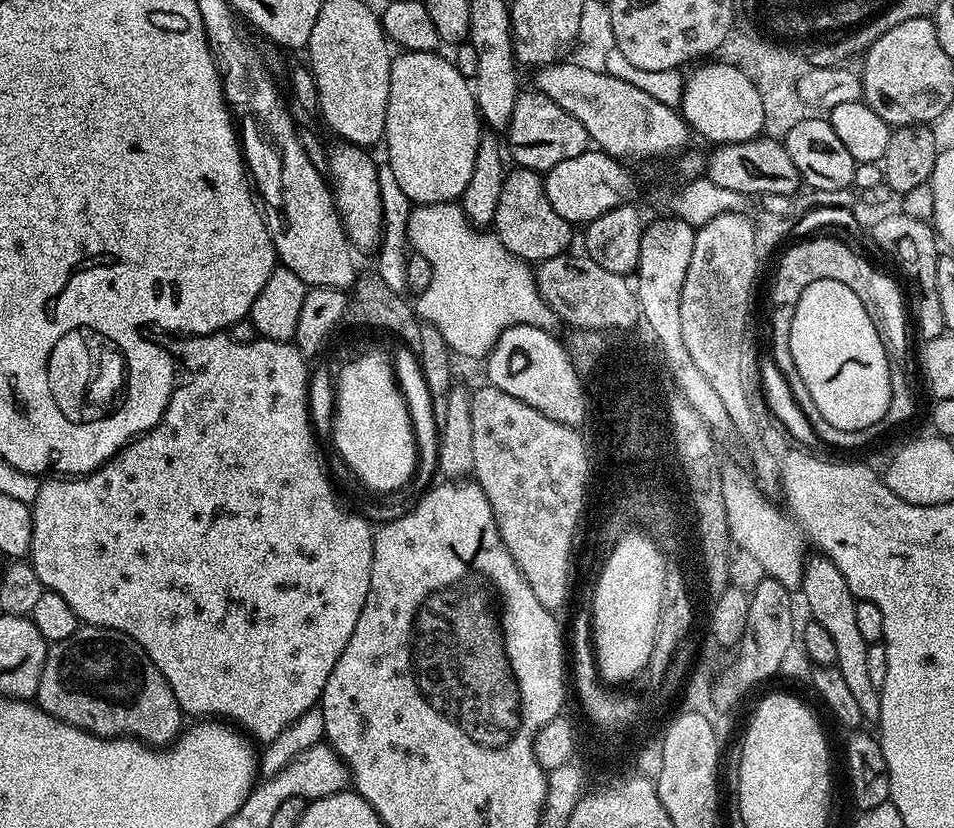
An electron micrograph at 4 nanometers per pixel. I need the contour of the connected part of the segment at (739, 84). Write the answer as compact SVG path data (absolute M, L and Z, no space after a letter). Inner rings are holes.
M704 62L699 65L699 67L701 66L701 68L698 69L697 72L694 73L688 81L685 82L684 93L682 93L680 96L680 104L678 103L678 108L683 115L685 122L688 123L689 129L691 129L691 131L695 133L695 135L697 132L698 135L705 136L705 138L708 140L713 140L711 143L716 146L722 144L741 144L742 142L746 142L747 140L757 139L757 137L759 137L761 133L764 132L764 114L762 98L759 97L759 90L755 82L753 82L752 78L748 77L742 69L736 68L734 65L726 64L723 62L715 62L716 64L708 63L712 62Z

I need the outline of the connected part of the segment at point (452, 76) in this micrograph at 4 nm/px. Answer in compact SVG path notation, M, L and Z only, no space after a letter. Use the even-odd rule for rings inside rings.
M401 51L393 55L390 66L390 98L386 106L383 147L388 147L386 163L394 170L399 188L413 205L450 204L461 199L478 155L482 119L476 109L476 94L469 77L463 76L455 63L439 51Z

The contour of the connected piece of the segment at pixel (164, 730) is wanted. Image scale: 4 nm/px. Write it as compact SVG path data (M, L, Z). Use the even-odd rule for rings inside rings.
M93 624L77 628L70 638L49 643L34 700L46 714L95 736L131 738L149 746L168 746L182 731L182 713L174 698L174 690L170 690L170 682L162 678L162 670L150 662L146 650L142 650L134 638L118 630Z

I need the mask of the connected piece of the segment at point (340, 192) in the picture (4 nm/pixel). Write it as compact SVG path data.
M339 143L329 151L328 178L333 189L336 210L344 221L348 241L357 250L377 249L382 238L383 209L378 186L377 163L365 149Z

